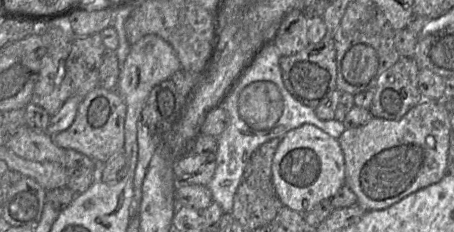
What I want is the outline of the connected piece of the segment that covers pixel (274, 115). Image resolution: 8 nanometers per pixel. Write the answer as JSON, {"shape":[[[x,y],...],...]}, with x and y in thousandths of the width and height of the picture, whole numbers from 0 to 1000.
{"shape":[[[601,147],[555,237],[478,435],[502,491],[502,543],[478,591],[476,733],[456,806],[465,823],[469,871],[480,875],[493,918],[509,922],[515,841],[548,677],[575,625],[599,599],[621,599],[637,565],[670,534],[692,539],[738,599],[760,565],[756,526],[703,513],[692,470],[667,453],[632,392],[615,254]]]}

